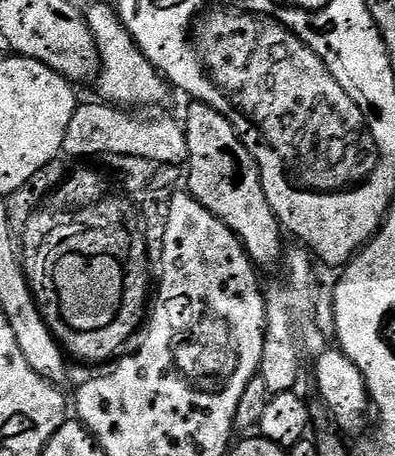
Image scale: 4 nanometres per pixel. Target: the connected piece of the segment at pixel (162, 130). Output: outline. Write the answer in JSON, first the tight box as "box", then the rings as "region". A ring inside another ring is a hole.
{"box":[62,99,190,166],"region":[[[94,99],[91,105],[79,104],[72,115],[72,123],[68,123],[68,131],[64,135],[62,153],[70,157],[98,157],[106,153],[110,157],[116,155],[136,155],[136,159],[152,159],[156,163],[165,165],[185,166],[190,160],[188,155],[188,139],[186,138],[186,126],[181,120],[169,117],[162,111],[131,111],[126,107],[119,107],[101,100]]]}

